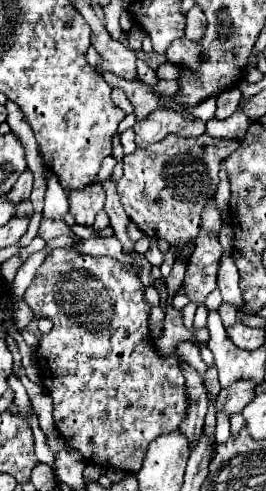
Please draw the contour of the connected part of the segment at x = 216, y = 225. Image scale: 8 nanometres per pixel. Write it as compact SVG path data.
M210 199L208 205L204 207L204 213L202 213L202 229L208 229L208 233L210 231L218 233L220 227L222 227L222 217L220 217L220 213L216 209L214 199Z

